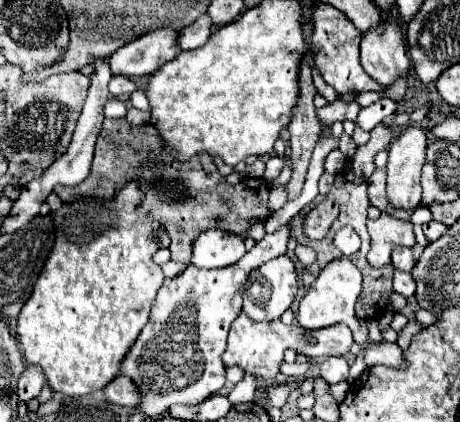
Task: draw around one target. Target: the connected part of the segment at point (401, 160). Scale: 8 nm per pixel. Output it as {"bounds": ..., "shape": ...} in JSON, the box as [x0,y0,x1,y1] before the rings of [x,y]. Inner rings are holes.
{"bounds":[387,127,427,211],"shape":[[[407,127],[389,147],[389,161],[387,161],[387,199],[391,207],[403,211],[415,211],[421,207],[421,167],[425,163],[425,149],[427,149],[427,131],[423,127]]]}

